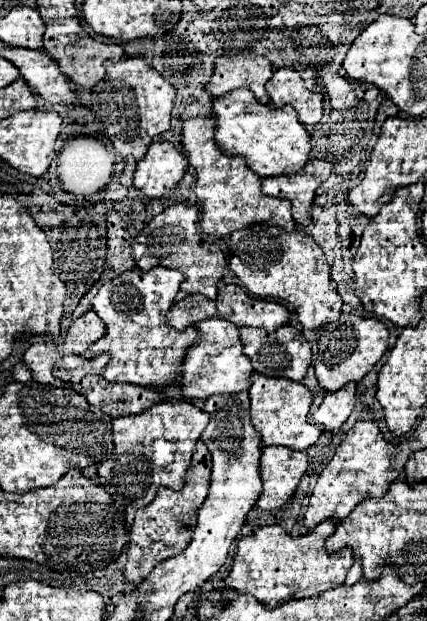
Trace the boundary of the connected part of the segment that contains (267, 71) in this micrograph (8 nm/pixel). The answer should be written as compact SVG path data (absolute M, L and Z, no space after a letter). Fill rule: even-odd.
M219 56L213 66L213 76L205 84L211 96L223 96L225 92L247 88L253 92L259 104L267 104L269 96L265 92L265 82L273 76L273 68L263 56Z

